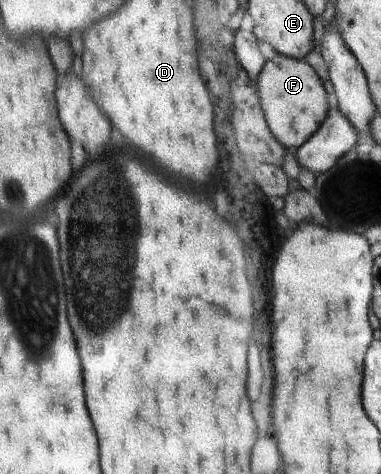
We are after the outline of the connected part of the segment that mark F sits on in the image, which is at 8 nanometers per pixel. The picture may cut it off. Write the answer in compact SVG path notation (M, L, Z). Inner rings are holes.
M278 53L266 63L258 86L264 112L274 136L288 148L296 151L304 147L330 118L330 100L316 68L305 60Z

